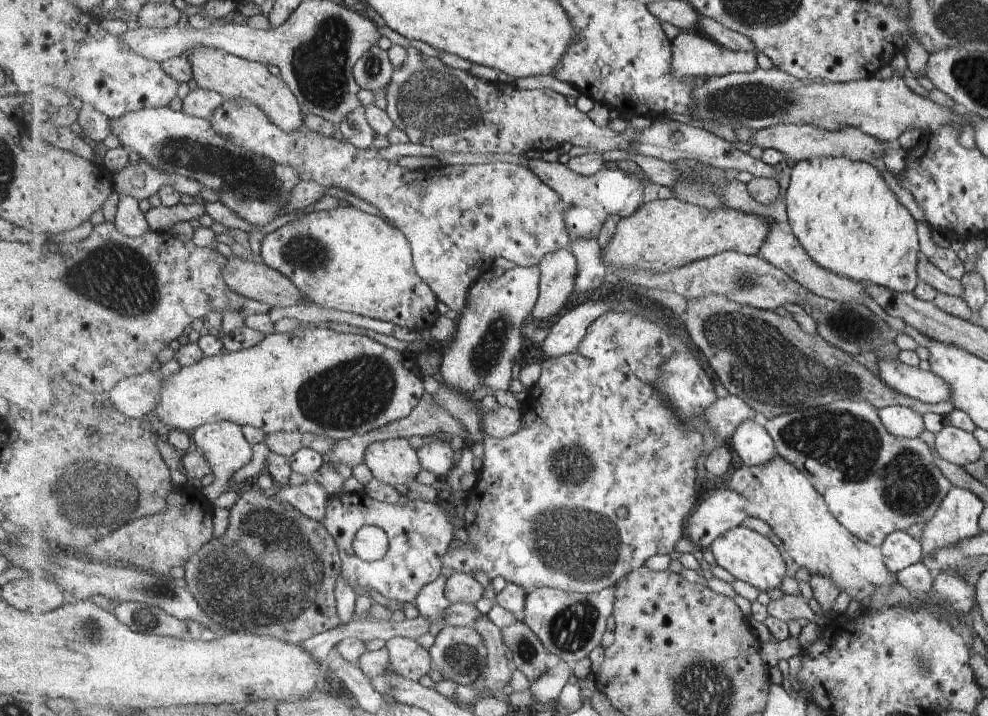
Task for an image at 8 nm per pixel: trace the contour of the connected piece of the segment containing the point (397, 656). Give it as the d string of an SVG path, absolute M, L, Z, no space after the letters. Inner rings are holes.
M394 637L386 644L389 662L397 674L412 681L421 680L431 672L433 660L430 649L409 637Z

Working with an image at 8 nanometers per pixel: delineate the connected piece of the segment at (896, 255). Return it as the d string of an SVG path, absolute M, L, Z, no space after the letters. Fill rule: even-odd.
M834 156L799 161L792 168L785 203L794 235L821 267L858 282L869 281L897 292L911 293L918 284L915 280L916 222L911 220L909 211L895 198L873 164Z

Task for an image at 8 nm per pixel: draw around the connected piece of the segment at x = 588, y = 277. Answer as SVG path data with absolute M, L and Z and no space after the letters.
M597 238L572 239L571 252L578 260L578 277L576 280L576 294L591 293L606 285L606 264L602 259L602 249Z

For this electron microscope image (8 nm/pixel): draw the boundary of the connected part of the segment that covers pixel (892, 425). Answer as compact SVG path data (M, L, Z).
M891 405L878 409L878 412L886 431L893 436L912 439L924 429L921 415L910 407Z

